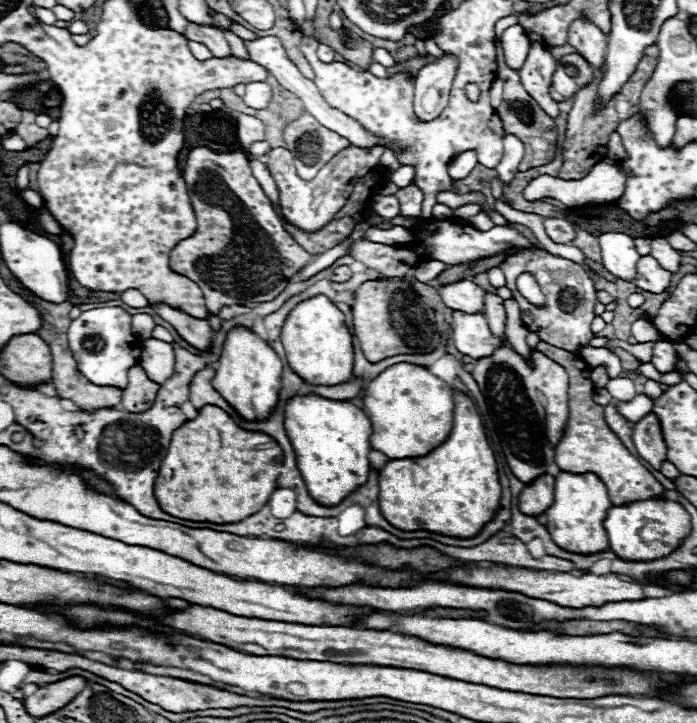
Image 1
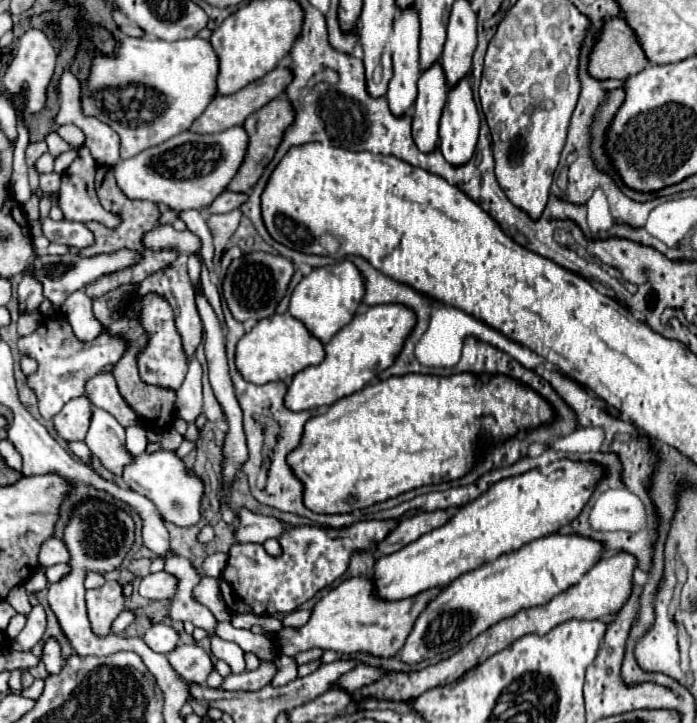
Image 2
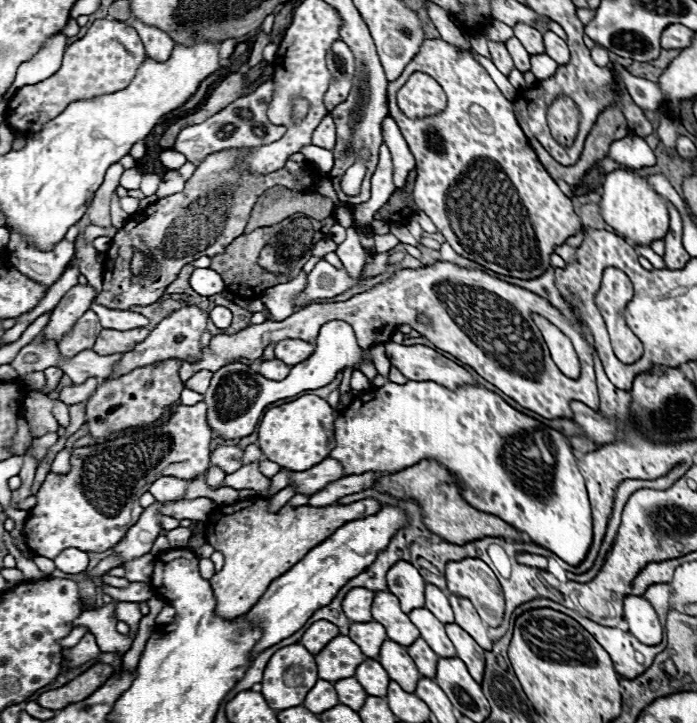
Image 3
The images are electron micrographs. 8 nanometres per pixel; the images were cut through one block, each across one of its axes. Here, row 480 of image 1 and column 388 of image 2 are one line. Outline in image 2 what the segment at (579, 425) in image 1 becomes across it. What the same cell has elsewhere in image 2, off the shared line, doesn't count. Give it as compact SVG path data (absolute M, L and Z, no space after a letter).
M350 578L322 596L310 612L310 618L300 628L282 628L274 636L274 644L280 654L294 656L298 652L310 648L334 650L340 654L372 654L376 658L390 658L400 652L404 646L418 614L426 608L426 604L438 594L438 588L426 590L412 598L404 598L398 602L384 602L374 596L374 586L370 578Z

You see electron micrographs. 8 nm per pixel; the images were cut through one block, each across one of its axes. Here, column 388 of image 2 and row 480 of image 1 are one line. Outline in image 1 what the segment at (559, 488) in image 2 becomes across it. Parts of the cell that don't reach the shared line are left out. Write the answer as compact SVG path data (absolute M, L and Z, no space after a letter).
M560 472L554 478L554 504L544 512L548 516L546 528L554 540L556 546L564 548L566 552L576 554L592 554L608 548L608 536L602 526L606 518L606 510L612 506L606 486L602 480L592 474L572 474L572 472Z

